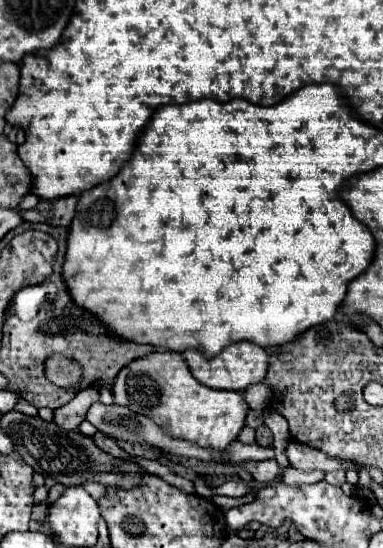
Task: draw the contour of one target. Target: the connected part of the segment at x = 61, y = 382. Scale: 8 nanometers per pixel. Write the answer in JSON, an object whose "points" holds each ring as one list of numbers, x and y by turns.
{"points":[[50,355,44,363,44,371,52,385,58,385,62,389,76,389,76,383,80,383,82,367,66,355]]}

